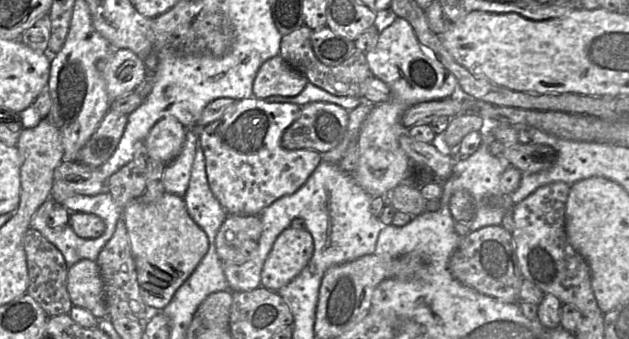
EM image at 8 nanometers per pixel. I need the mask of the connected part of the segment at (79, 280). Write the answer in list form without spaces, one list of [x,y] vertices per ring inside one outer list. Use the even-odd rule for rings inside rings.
[[[82,259],[68,268],[67,291],[73,306],[86,309],[99,320],[107,317],[104,285],[96,261]]]

